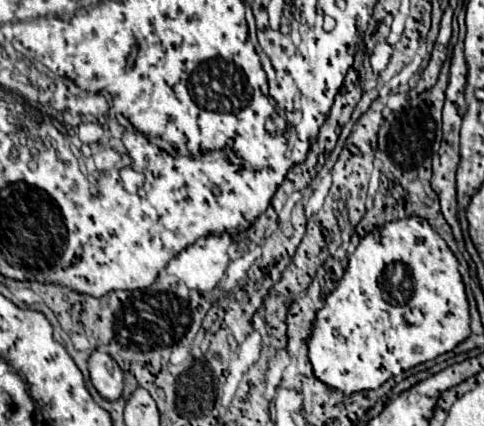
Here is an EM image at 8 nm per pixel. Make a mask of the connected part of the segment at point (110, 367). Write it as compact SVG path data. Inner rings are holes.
M95 349L89 357L89 373L95 389L109 401L121 397L123 391L123 371L105 351Z

